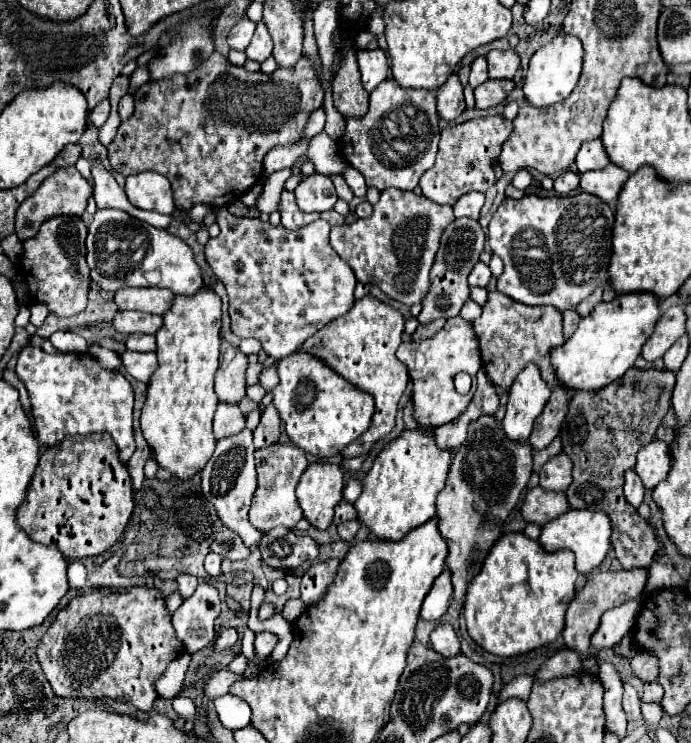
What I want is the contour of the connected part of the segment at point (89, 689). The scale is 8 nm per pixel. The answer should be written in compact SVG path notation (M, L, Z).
M132 587L124 591L112 591L102 593L100 589L90 589L88 593L82 593L74 597L54 619L50 629L44 633L40 645L38 645L38 661L42 665L42 671L52 685L54 693L64 699L74 697L86 697L86 699L122 699L126 703L132 703L140 711L150 711L154 699L158 697L154 693L154 681L162 675L162 671L168 667L172 659L176 659L184 645L180 645L180 639L176 637L170 613L164 605L164 597L158 589L150 587Z

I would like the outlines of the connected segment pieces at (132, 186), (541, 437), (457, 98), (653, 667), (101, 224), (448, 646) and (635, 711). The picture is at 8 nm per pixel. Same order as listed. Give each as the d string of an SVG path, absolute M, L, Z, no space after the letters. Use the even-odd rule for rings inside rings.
M144 171L144 173L130 175L126 179L124 189L126 189L130 203L140 209L158 211L164 215L170 215L176 209L170 181L156 171Z
M558 385L552 391L550 401L546 403L542 415L536 419L534 431L532 431L530 439L528 439L528 443L530 443L530 447L534 451L546 449L552 443L552 439L560 433L566 411L568 411L568 393L560 393L560 385Z
M454 75L448 77L448 81L436 91L438 101L438 115L446 121L454 121L464 111L464 95L462 95L462 83Z
M644 651L636 653L630 659L630 667L632 667L632 675L636 675L642 683L652 683L658 679L658 661L654 655L648 655Z
M96 209L90 225L88 225L88 237L86 237L86 263L90 267L92 283L96 283L104 291L118 291L122 287L146 287L148 281L144 273L158 271L160 281L158 287L170 289L174 295L196 295L204 287L204 279L200 273L198 263L192 257L192 249L178 237L170 235L164 229L156 229L148 223L142 223L134 217L130 217L126 211L112 211L112 209Z
M442 623L430 633L430 647L436 653L442 653L444 657L460 653L460 641L450 623Z
M624 683L622 707L624 707L624 713L626 713L626 717L628 717L630 721L642 719L642 713L640 713L640 699L638 699L636 689L634 689L630 683Z

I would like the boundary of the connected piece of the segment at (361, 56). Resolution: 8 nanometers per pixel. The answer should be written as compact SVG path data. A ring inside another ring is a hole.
M358 49L356 51L356 61L362 73L362 83L364 89L370 93L378 83L382 83L388 75L388 59L382 49Z

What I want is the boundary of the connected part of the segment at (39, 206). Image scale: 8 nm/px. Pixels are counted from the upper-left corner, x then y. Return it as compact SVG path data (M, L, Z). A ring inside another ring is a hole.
M64 167L64 169L58 169L52 177L48 177L40 189L36 189L36 193L32 193L32 197L28 197L18 213L16 213L16 235L26 241L28 237L34 237L38 233L38 227L52 219L52 217L58 217L58 215L82 215L84 209L86 209L86 199L90 195L90 183L80 177L78 169L76 167Z

